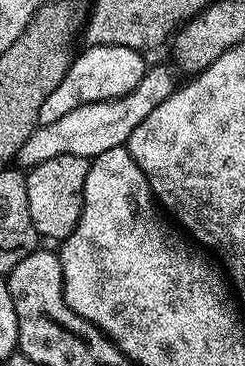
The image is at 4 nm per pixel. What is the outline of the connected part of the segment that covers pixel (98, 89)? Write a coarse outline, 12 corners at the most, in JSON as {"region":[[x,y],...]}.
{"region":[[91,45],[41,106],[40,125],[124,97],[147,73],[138,49]]}

